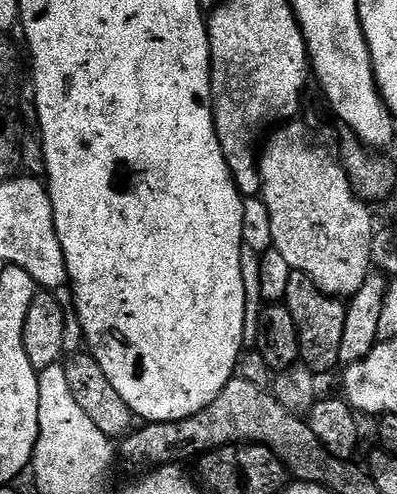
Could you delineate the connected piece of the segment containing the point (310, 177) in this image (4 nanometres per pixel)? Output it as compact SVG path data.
M302 119L275 128L269 137L261 150L258 170L262 180L260 198L271 220L273 249L284 255L291 271L308 275L328 296L354 297L372 271L371 206L355 195L341 160L318 142Z

